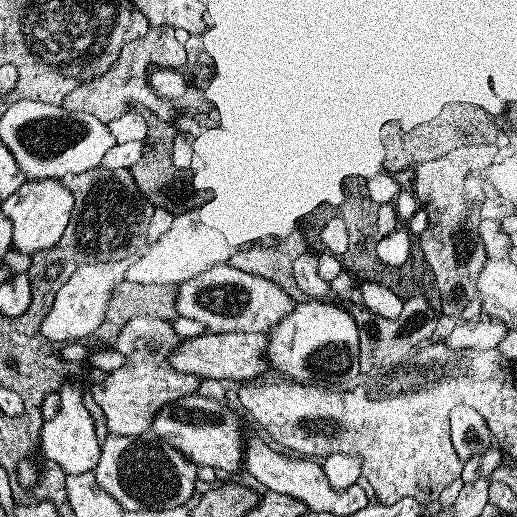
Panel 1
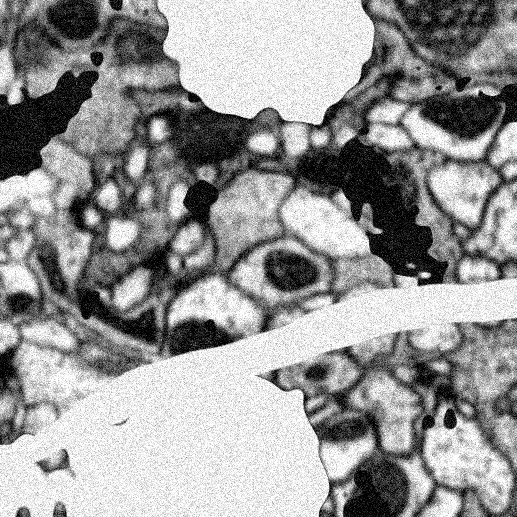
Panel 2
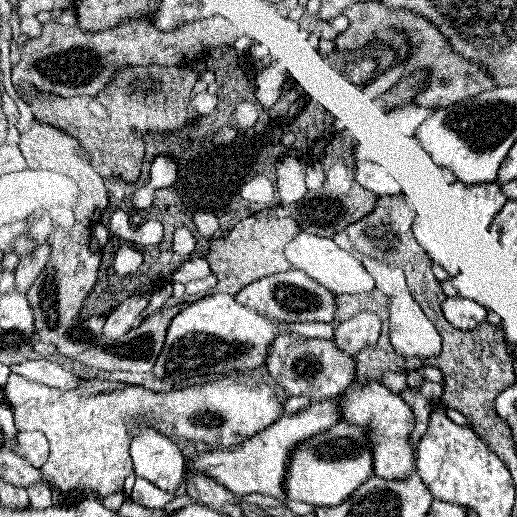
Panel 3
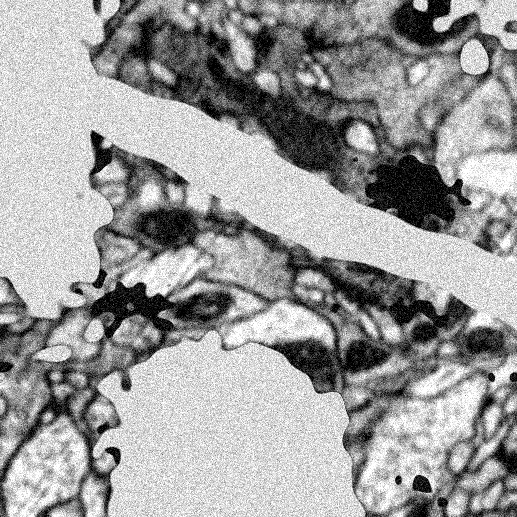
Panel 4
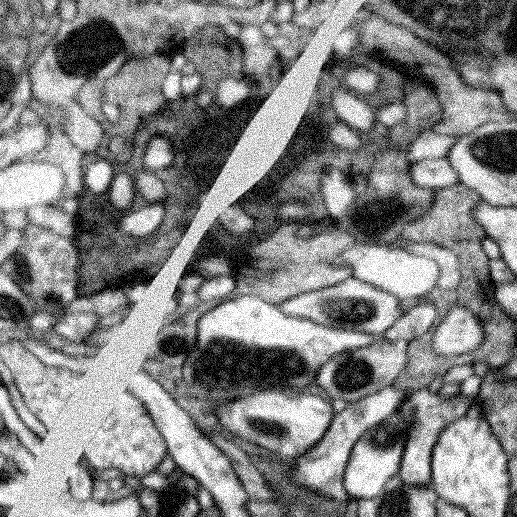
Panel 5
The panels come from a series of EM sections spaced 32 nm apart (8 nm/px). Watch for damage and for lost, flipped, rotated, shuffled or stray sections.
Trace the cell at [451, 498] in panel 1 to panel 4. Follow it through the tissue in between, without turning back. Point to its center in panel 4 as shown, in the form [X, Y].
[456, 505]

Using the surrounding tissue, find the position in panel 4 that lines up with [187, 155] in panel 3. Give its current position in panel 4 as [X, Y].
[330, 119]

